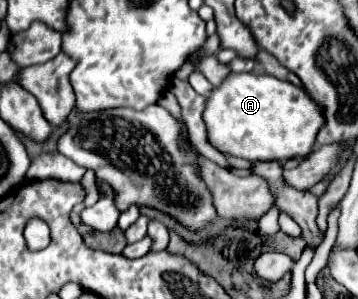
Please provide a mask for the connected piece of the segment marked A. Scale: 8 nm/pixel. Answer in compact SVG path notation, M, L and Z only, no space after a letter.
M230 73L206 101L204 121L208 127L208 141L222 153L248 161L286 161L294 157L304 159L312 153L316 135L324 127L324 109L304 87L290 81L280 81L264 73Z

